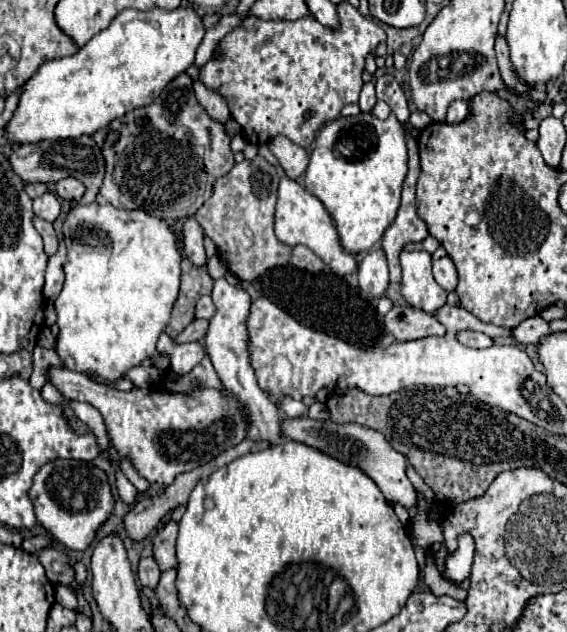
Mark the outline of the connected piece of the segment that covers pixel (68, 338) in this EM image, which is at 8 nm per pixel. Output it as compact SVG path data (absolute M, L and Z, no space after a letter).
M76 205L62 223L62 237L68 251L64 265L66 283L56 299L58 313L58 355L68 369L80 373L96 373L108 381L120 379L126 369L140 365L156 353L156 341L170 321L172 305L178 297L180 263L178 239L168 223L152 217L142 209L126 211L114 205Z

